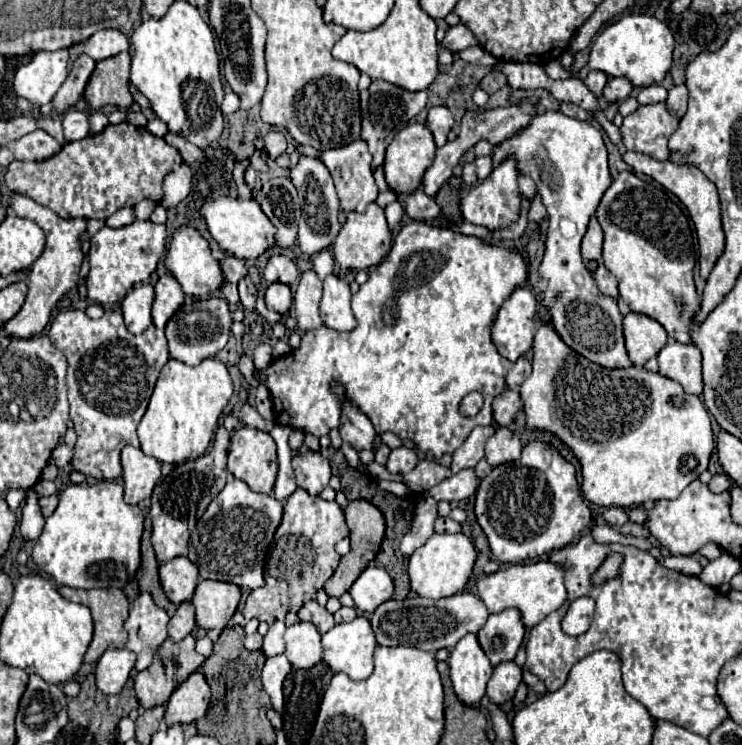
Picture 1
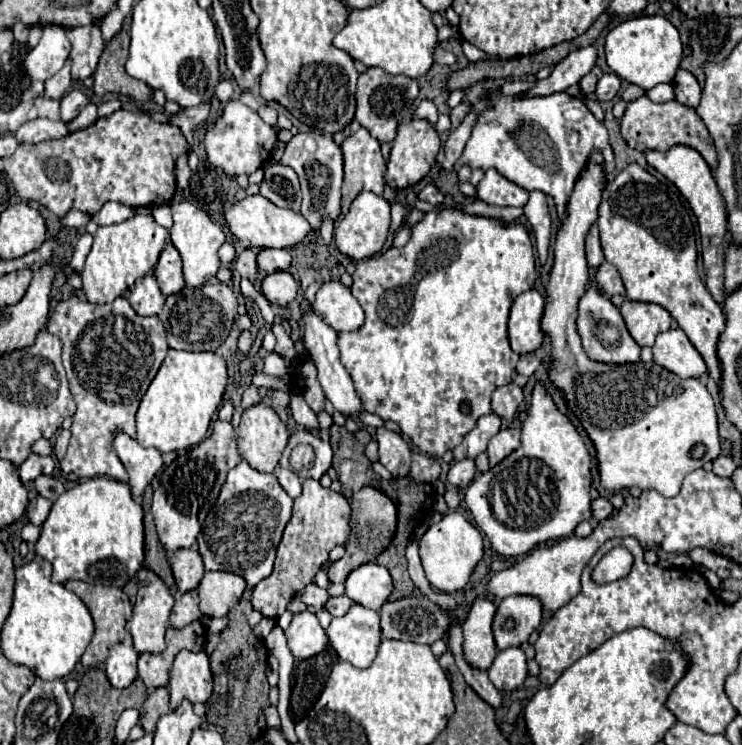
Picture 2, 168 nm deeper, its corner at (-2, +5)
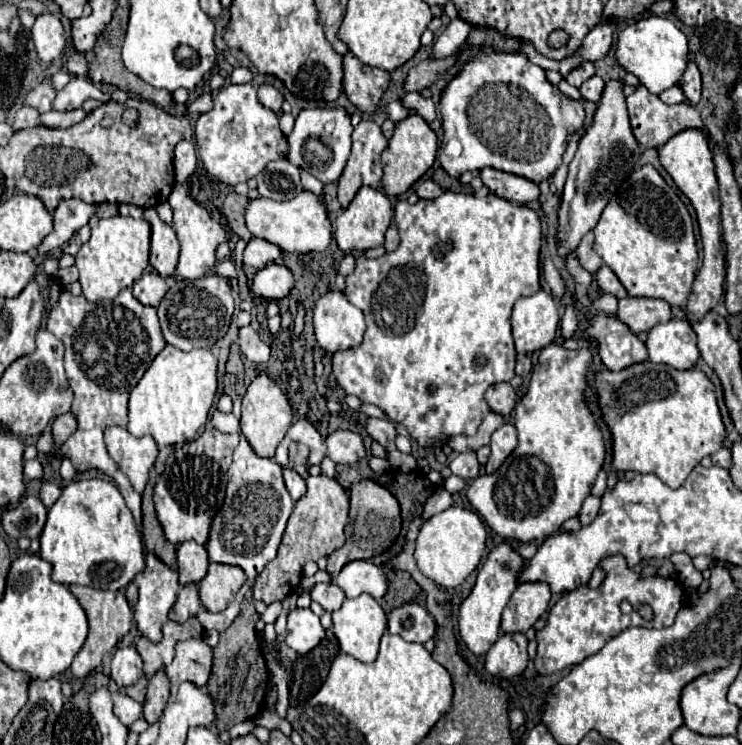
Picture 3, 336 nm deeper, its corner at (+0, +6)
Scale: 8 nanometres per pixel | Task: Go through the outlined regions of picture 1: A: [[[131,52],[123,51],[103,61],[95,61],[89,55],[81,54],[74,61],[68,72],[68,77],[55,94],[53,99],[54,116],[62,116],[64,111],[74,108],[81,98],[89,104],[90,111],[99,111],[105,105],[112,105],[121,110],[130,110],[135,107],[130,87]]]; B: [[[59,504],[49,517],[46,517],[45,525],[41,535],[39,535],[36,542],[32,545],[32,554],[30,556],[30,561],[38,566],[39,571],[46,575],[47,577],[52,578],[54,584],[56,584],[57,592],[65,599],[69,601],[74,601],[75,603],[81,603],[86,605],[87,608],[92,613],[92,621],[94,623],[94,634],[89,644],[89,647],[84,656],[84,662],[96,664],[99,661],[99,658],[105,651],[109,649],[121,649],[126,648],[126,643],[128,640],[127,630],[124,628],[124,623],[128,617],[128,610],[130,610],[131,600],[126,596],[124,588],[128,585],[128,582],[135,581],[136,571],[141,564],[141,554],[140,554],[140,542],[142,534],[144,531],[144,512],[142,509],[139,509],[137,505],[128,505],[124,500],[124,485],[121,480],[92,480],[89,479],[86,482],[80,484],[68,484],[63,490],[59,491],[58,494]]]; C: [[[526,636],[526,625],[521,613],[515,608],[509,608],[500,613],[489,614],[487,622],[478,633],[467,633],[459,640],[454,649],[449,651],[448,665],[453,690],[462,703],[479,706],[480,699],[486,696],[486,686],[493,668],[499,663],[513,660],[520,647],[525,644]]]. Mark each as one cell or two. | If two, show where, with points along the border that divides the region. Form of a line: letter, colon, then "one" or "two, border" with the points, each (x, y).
A: two, border (98, 62), (83, 89), (84, 96)
B: two, border (56, 586), (66, 585), (74, 588), (115, 586), (123, 590)
C: two, border (477, 633), (480, 647), (493, 667)

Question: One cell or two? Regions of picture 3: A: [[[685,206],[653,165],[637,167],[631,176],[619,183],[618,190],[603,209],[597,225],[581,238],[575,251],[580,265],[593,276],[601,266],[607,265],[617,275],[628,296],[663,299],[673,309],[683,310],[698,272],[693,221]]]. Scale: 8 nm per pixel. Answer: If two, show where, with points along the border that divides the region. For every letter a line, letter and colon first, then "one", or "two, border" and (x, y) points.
A: two, border (592, 231), (592, 248), (600, 256), (604, 264)

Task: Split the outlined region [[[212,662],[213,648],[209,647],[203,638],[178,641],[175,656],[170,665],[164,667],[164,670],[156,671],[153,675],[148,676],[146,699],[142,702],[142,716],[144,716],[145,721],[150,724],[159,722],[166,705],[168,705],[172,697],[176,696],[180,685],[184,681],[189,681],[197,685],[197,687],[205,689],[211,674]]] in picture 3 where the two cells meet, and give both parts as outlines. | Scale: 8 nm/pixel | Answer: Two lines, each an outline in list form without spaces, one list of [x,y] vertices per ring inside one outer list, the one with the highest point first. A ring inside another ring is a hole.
[[[203,638],[178,641],[174,659],[164,667],[170,682],[170,696],[176,696],[184,681],[206,688],[212,670],[213,648]]]
[[[165,670],[156,671],[148,676],[146,699],[142,702],[142,716],[145,721],[150,724],[158,723],[171,699],[170,682]]]

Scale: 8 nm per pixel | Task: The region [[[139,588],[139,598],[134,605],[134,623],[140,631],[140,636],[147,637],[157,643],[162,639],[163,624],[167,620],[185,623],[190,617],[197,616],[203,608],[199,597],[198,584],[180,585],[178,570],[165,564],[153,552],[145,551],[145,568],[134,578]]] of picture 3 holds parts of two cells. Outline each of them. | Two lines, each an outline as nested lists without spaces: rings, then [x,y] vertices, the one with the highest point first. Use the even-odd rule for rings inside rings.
[[[145,551],[145,568],[135,576],[134,582],[139,588],[139,598],[133,608],[135,626],[139,629],[140,636],[157,643],[162,639],[163,624],[167,622],[169,611],[175,604],[182,587],[178,581],[178,570],[165,564],[153,552]]]
[[[188,583],[188,585],[182,585],[177,600],[175,600],[175,604],[169,611],[168,620],[185,623],[190,617],[197,616],[202,608],[198,584]]]

